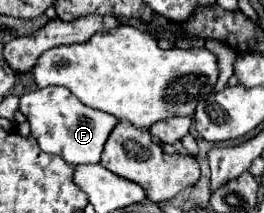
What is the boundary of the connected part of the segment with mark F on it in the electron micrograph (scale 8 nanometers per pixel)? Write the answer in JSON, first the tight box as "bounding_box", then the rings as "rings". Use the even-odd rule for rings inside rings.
{"bounding_box":[18,86,119,164],"rings":[[[49,86],[23,94],[18,109],[29,120],[31,134],[37,138],[41,150],[61,156],[69,164],[97,164],[111,130],[119,122],[107,112],[81,104],[81,100],[63,86]]]}

